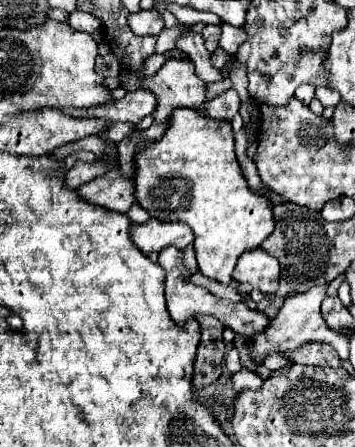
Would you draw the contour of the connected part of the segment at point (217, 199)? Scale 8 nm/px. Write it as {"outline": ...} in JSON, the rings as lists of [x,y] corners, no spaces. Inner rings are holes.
{"outline":[[[227,90],[205,102],[207,118],[187,108],[175,108],[167,120],[165,134],[135,154],[135,198],[141,208],[157,220],[189,224],[195,232],[193,246],[199,272],[221,284],[231,282],[239,256],[259,248],[275,226],[269,200],[247,186],[233,156],[229,120],[240,107],[237,92]]]}

